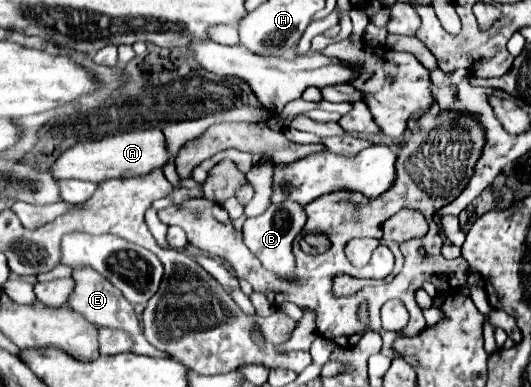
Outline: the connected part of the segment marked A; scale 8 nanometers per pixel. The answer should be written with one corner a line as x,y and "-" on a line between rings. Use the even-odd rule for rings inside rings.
147,128
147,130
121,132
115,136
91,140
91,142
79,142
59,156
59,160
51,166
51,174
59,180
77,178
77,180
101,184
111,178
131,178
131,176
147,174
155,168
163,168
169,160
171,156
167,152
165,134
159,128

